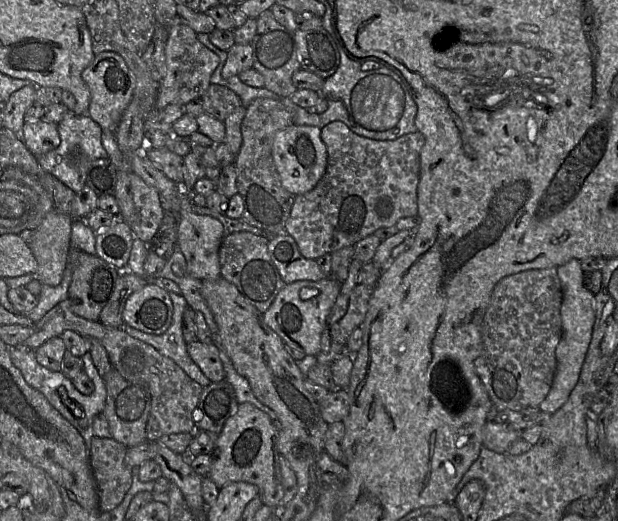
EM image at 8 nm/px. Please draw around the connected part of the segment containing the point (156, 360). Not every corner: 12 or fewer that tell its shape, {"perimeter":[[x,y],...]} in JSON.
{"perimeter":[[58,303],[22,345],[97,339],[124,379],[148,385],[147,441],[195,431],[203,387],[121,328]]}

